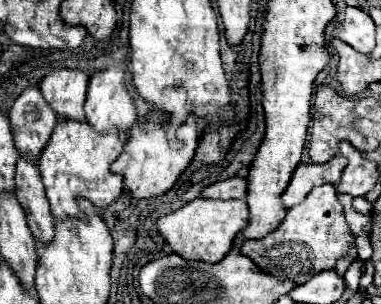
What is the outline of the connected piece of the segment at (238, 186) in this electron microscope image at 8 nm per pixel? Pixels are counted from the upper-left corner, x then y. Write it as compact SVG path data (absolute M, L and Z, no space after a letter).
M234 176L224 182L214 182L200 192L202 198L214 198L214 200L234 200L234 198L246 198L246 178Z

